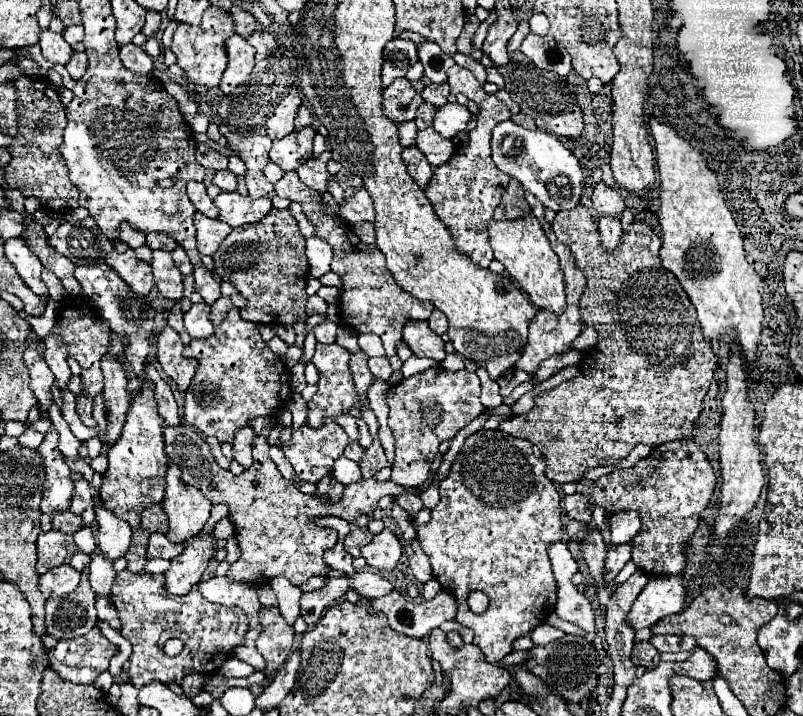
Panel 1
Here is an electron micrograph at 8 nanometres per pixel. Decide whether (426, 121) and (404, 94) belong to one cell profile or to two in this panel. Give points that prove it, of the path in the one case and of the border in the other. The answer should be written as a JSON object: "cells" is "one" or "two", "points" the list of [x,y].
{"cells":"two","points":[[415,120],[416,111],[422,106],[422,103],[425,102]]}

